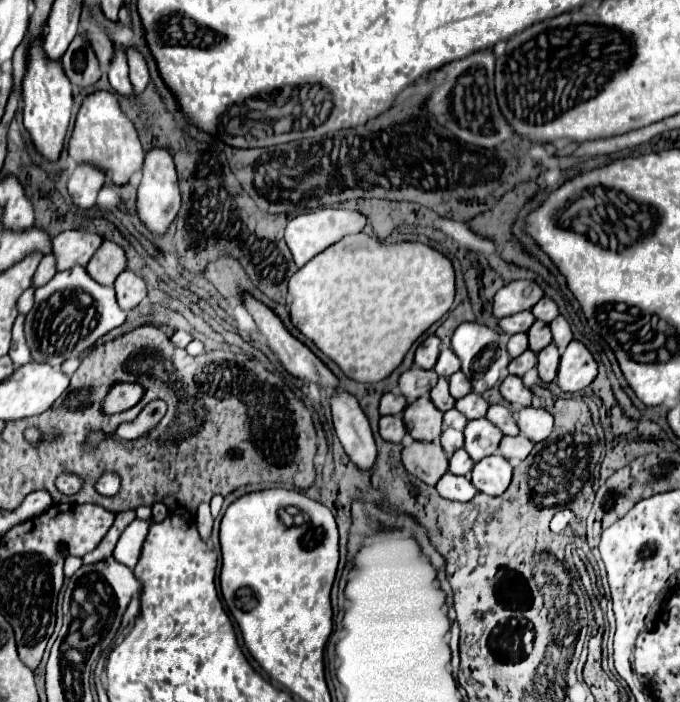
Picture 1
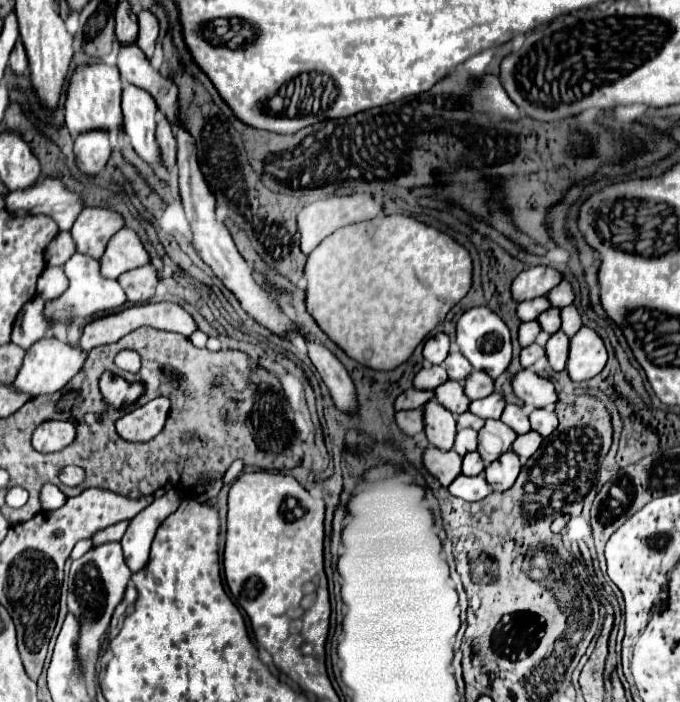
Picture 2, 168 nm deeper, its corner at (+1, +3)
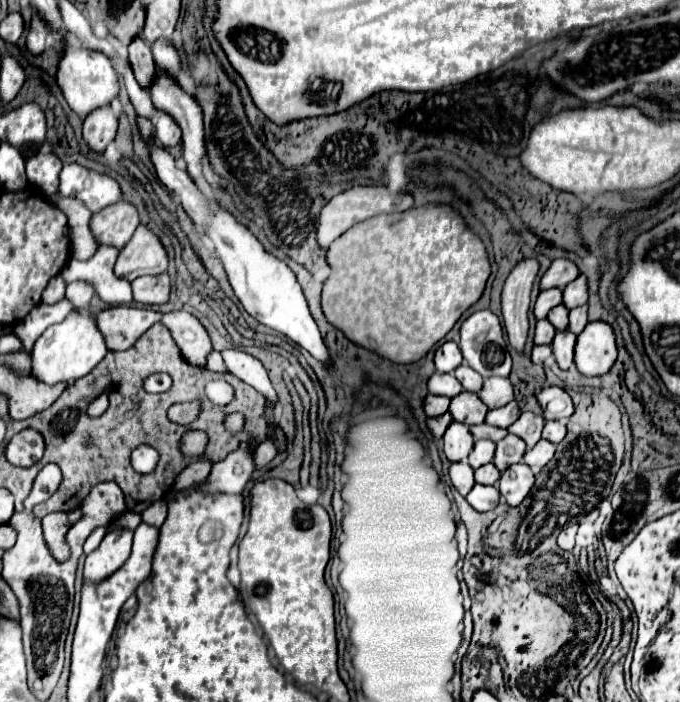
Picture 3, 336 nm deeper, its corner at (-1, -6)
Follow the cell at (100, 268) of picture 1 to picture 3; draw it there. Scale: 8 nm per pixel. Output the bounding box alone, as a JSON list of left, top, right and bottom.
[115,226,167,282]

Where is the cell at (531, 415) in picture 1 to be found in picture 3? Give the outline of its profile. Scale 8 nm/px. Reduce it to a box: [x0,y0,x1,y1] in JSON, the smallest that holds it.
[543,422,567,444]

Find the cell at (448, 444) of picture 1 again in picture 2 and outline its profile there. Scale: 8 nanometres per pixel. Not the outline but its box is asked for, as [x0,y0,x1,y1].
[453,429,477,457]

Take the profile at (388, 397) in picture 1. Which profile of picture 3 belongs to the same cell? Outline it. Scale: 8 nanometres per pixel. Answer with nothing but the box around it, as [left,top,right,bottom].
[423,394,449,416]

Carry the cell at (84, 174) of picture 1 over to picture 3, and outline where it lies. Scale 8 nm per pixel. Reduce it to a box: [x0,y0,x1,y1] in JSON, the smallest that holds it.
[83,106,117,154]

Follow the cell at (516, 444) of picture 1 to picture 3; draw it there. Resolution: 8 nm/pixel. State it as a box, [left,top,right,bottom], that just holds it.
[523,440,555,474]

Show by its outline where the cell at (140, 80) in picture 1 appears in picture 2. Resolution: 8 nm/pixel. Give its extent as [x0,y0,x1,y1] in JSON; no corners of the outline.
[137,11,159,57]

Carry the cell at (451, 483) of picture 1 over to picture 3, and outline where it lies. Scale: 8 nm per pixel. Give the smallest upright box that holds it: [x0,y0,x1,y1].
[467,484,501,512]

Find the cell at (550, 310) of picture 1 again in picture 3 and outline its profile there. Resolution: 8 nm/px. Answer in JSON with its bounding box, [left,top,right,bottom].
[563,276,587,310]

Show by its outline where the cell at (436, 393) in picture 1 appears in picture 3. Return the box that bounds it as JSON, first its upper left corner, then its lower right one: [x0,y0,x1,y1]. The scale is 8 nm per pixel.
[449,392,487,426]

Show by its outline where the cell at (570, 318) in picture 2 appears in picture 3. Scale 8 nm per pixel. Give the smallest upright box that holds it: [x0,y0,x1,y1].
[569,304,587,334]

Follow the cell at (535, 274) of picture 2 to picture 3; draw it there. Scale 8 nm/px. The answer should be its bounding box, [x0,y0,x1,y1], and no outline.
[539,260,579,290]

